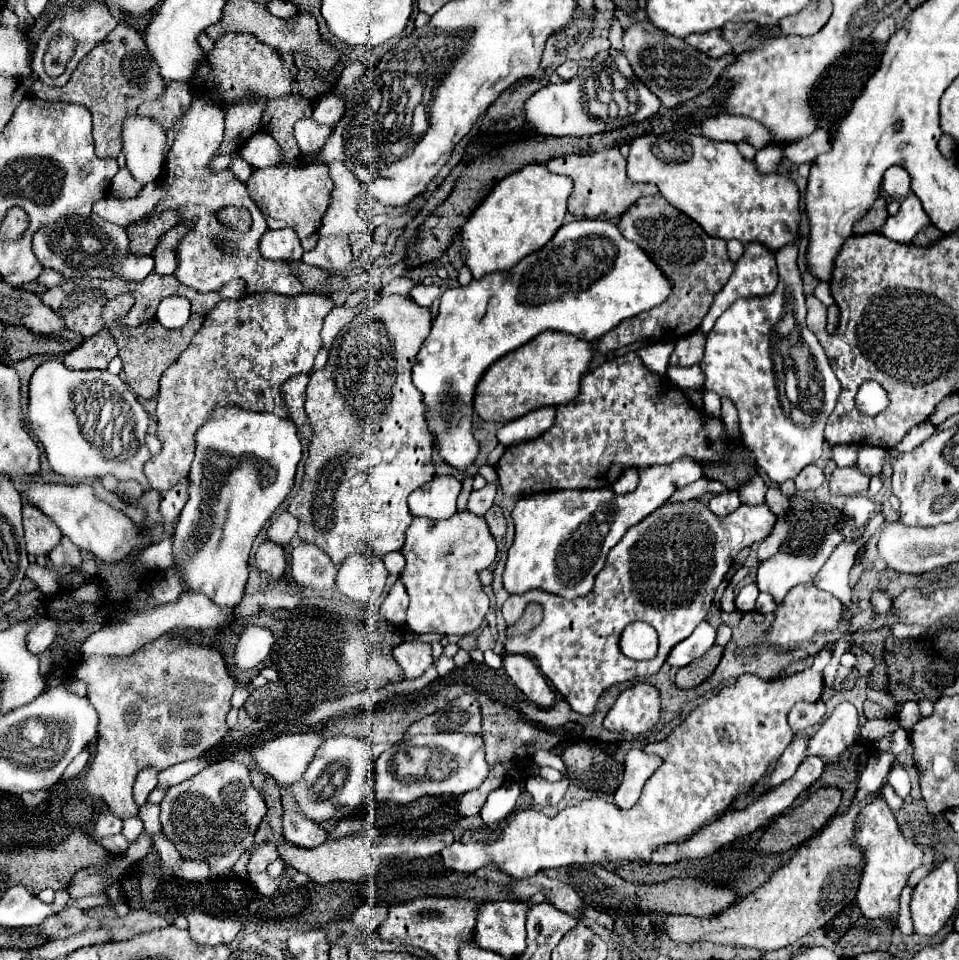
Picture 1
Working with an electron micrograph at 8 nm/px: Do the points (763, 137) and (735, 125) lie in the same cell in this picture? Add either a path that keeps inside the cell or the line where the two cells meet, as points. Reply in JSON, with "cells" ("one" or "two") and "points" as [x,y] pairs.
{"cells":"one","points":[[749,125]]}

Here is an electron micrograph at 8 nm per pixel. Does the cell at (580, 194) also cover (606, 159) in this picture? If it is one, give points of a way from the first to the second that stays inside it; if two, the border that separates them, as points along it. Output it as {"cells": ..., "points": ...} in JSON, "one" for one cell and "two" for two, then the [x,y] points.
{"cells":"one","points":[[585,173]]}

